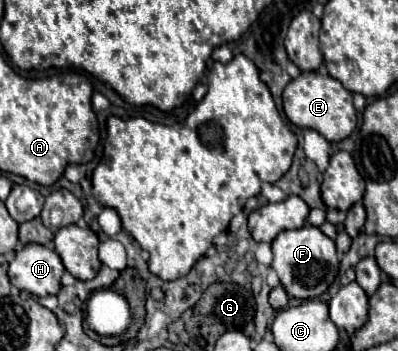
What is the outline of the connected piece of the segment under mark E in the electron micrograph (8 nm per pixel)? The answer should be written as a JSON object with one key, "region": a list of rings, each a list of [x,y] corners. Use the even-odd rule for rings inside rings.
{"region":[[[303,71],[297,79],[289,81],[283,91],[283,111],[293,125],[301,129],[315,129],[327,141],[343,141],[357,125],[357,113],[353,107],[351,91],[347,91],[331,75],[321,75],[317,71]]]}

